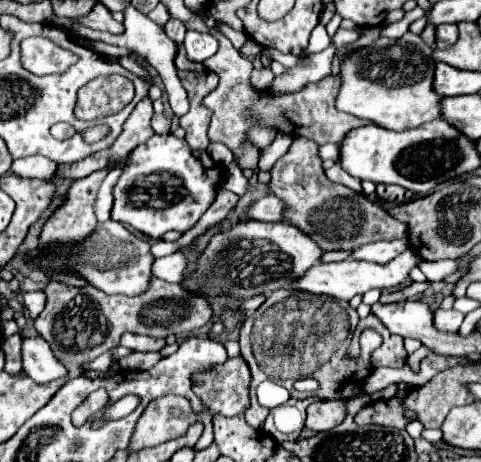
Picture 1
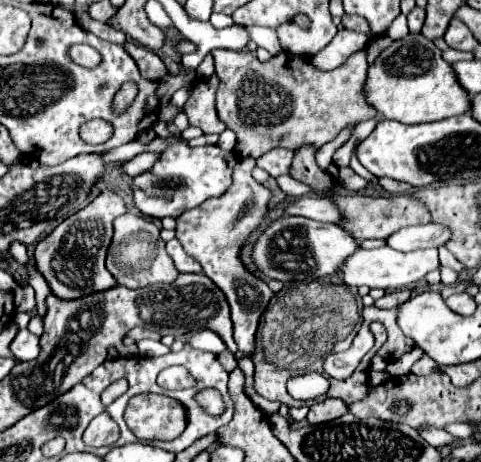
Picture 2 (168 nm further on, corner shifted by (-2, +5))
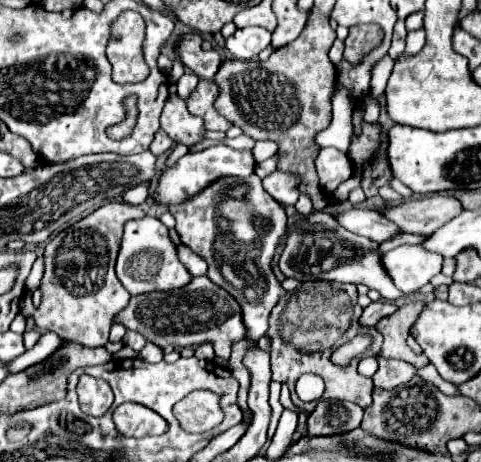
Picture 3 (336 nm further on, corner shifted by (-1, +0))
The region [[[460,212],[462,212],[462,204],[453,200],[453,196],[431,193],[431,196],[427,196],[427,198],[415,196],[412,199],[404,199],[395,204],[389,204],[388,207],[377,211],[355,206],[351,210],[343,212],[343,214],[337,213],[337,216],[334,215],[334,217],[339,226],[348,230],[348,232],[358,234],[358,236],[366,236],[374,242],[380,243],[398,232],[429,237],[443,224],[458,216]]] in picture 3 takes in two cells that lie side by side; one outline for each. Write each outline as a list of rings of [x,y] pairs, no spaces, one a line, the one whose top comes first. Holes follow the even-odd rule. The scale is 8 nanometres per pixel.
[[[433,194],[422,198],[415,196],[377,210],[395,224],[400,233],[411,233],[429,237],[462,212],[462,204],[449,194]]]
[[[357,206],[343,212],[343,214],[334,215],[335,220],[345,230],[358,234],[358,236],[366,236],[374,240],[374,242],[383,242],[398,233],[395,224],[386,220],[381,213],[376,210],[367,210],[367,208],[359,208]]]

